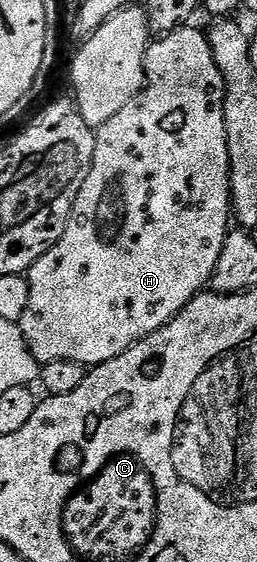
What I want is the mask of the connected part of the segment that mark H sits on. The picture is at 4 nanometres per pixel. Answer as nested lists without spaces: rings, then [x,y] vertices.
[[[182,25],[177,30],[172,31],[170,35],[162,35],[156,41],[150,42],[149,48],[145,51],[145,87],[141,90],[141,94],[137,96],[133,102],[129,103],[123,109],[119,109],[119,113],[115,113],[115,117],[111,117],[111,121],[107,121],[107,125],[96,128],[95,134],[95,157],[91,169],[87,173],[87,177],[83,181],[83,185],[79,189],[79,193],[73,202],[71,209],[71,217],[67,221],[67,225],[63,229],[63,237],[59,237],[59,241],[54,247],[49,247],[38,257],[33,266],[27,272],[29,288],[31,289],[31,297],[27,301],[27,313],[23,313],[19,324],[23,337],[29,346],[29,352],[37,358],[38,364],[44,365],[51,361],[75,361],[82,365],[96,365],[106,363],[115,357],[119,357],[119,353],[123,353],[141,339],[146,339],[151,333],[155,333],[163,325],[167,325],[170,319],[177,316],[177,312],[185,307],[195,295],[200,295],[206,290],[207,284],[212,280],[215,273],[215,261],[219,261],[219,252],[223,249],[223,241],[225,236],[231,230],[231,200],[229,197],[229,154],[227,153],[227,125],[225,124],[225,82],[219,73],[219,65],[215,65],[215,57],[211,53],[211,45],[209,44],[208,34],[204,30],[196,31],[193,25]]]

